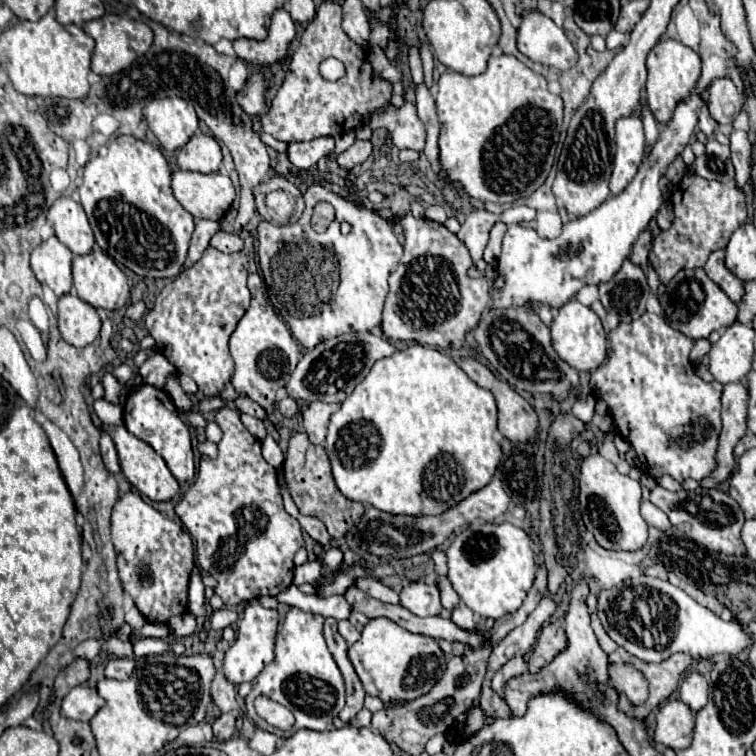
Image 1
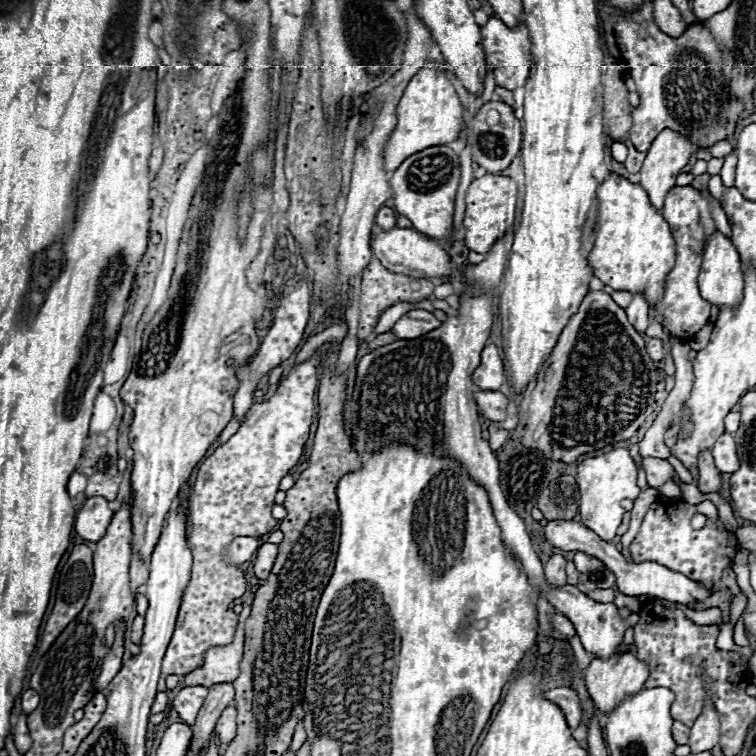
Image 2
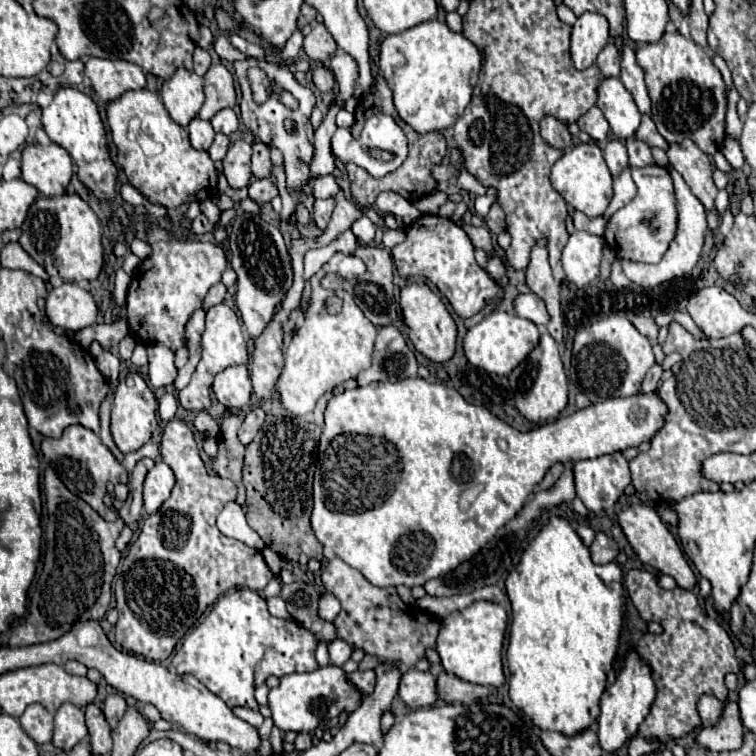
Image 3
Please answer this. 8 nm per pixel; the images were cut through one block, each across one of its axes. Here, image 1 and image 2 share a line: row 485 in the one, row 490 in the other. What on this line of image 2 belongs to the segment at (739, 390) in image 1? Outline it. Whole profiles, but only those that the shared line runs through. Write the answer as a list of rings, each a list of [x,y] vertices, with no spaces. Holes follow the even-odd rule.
[[[710,450],[702,452],[702,456],[698,458],[698,468],[700,468],[700,490],[702,492],[718,492],[722,488],[722,478],[712,462]]]

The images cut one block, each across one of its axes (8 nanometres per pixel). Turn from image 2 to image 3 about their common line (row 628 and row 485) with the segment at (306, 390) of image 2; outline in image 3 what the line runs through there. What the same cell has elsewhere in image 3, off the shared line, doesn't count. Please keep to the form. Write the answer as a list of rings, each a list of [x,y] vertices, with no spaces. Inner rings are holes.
[[[174,418],[167,423],[160,442],[160,454],[162,460],[172,468],[176,476],[176,486],[172,490],[172,496],[158,508],[158,512],[144,520],[138,540],[130,546],[130,550],[124,556],[126,572],[120,590],[122,600],[116,600],[118,622],[114,626],[116,642],[126,652],[144,656],[146,660],[154,660],[154,662],[162,662],[172,654],[176,642],[186,634],[190,626],[194,626],[200,620],[204,610],[220,594],[232,588],[250,588],[262,592],[264,586],[272,580],[272,572],[258,550],[224,536],[216,528],[216,516],[222,512],[224,504],[236,500],[236,486],[226,478],[206,474],[194,432],[184,421]]]

